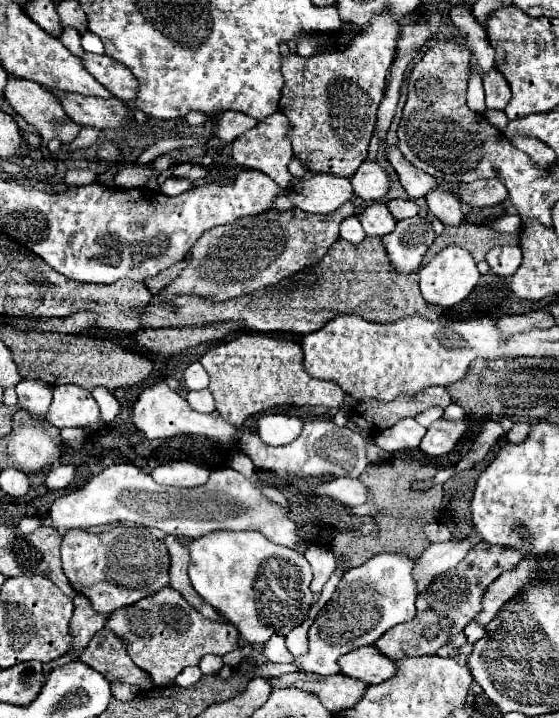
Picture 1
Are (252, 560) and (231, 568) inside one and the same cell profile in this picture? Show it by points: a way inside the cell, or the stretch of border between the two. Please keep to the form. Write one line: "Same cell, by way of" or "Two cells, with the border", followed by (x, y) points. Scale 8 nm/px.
Same cell, by way of (241, 565)

